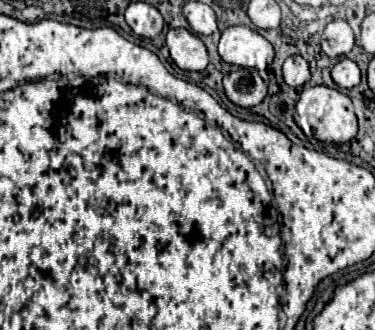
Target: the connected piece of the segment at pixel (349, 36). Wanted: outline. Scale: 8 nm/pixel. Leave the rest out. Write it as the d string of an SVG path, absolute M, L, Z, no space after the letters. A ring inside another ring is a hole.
M334 19L326 25L320 45L328 57L342 57L354 47L354 31L344 19Z

